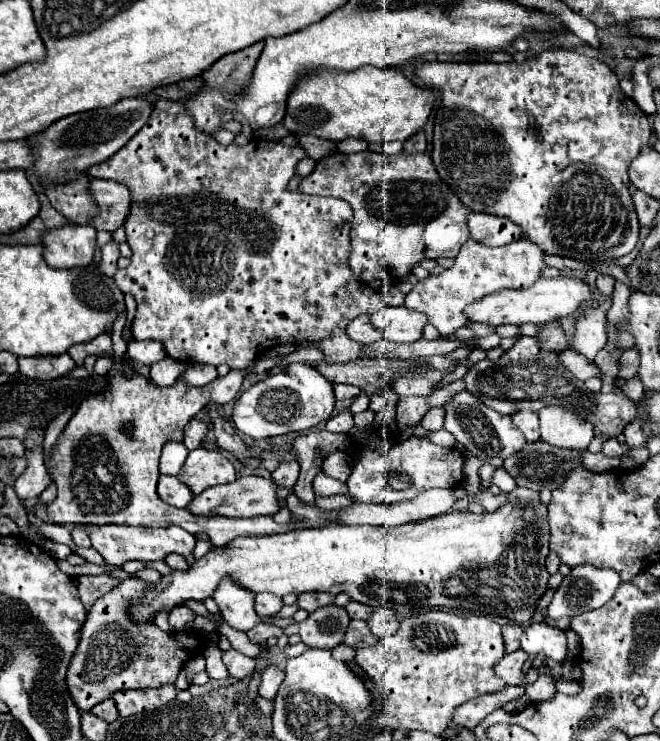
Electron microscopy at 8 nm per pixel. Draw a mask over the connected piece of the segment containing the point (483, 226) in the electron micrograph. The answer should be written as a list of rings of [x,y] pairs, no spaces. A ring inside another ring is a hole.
[[[470,214],[468,216],[468,226],[470,226],[470,236],[476,242],[482,242],[490,248],[494,246],[504,246],[508,242],[514,242],[522,238],[522,228],[514,226],[508,218],[498,218],[494,214]]]

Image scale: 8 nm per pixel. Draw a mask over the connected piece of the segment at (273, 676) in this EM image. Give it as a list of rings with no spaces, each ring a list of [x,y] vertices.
[[[274,664],[266,666],[264,668],[264,674],[262,674],[260,696],[262,698],[268,698],[268,700],[274,700],[274,696],[278,692],[278,686],[282,684],[282,680],[284,680],[284,672],[278,666],[274,666]]]

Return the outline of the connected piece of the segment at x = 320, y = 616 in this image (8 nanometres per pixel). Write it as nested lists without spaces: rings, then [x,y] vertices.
[[[336,604],[318,608],[316,612],[308,614],[306,620],[294,622],[284,629],[284,634],[288,637],[298,634],[302,642],[310,648],[336,648],[342,644],[344,632],[348,628],[348,614],[346,608],[340,608]]]

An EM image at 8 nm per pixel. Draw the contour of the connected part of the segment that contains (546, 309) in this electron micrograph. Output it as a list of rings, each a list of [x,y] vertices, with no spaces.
[[[540,278],[534,286],[526,288],[526,290],[500,290],[494,294],[488,294],[484,298],[480,298],[478,302],[470,304],[466,308],[466,316],[472,322],[484,322],[484,324],[526,324],[526,322],[534,322],[534,324],[542,324],[548,320],[560,320],[566,316],[576,314],[578,310],[582,310],[584,306],[588,306],[592,300],[592,290],[590,286],[580,280],[580,278]]]

